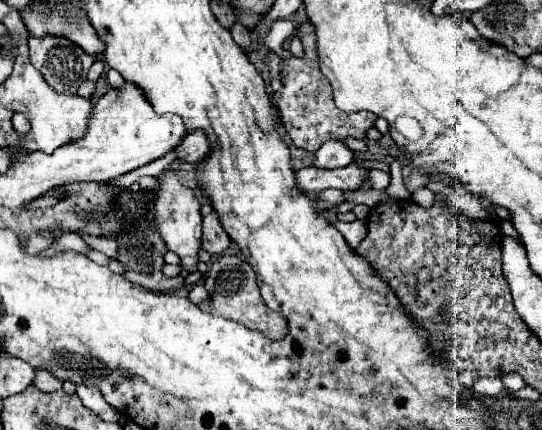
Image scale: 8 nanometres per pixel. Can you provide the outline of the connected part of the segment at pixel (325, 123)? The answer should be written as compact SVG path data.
M301 23L297 27L297 35L303 41L305 57L303 59L285 59L281 63L281 81L283 89L273 95L273 105L279 111L279 119L291 137L293 145L315 153L325 141L329 139L343 139L343 137L357 137L365 139L367 129L375 127L377 117L369 111L359 113L345 113L339 111L331 97L331 83L325 79L325 75L319 69L319 57L317 57L317 41L315 41L315 27L313 23Z

